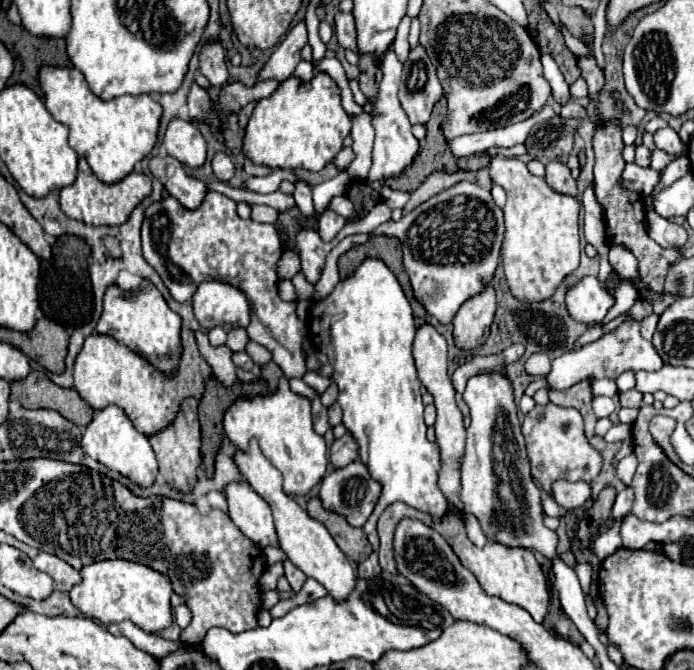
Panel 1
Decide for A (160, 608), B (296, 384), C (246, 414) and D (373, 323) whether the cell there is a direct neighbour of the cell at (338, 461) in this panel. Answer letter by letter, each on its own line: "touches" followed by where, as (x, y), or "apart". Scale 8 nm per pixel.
A: apart
B: apart
C: touches (328, 454)
D: touches (355, 443)

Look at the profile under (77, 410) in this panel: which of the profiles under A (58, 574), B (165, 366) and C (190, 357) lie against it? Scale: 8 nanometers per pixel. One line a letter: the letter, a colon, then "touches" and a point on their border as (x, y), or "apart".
A: apart
B: apart
C: touches (83, 399)

